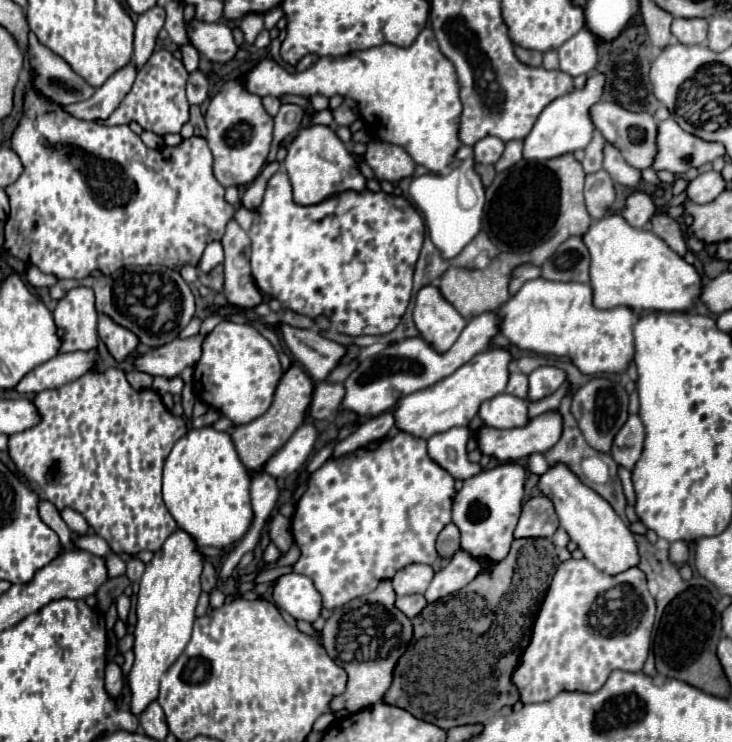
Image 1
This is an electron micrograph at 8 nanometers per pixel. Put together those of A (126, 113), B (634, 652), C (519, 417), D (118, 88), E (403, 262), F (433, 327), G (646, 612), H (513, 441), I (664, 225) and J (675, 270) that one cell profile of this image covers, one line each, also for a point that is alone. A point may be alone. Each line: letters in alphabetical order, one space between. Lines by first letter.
A
B G
C
D
E
F
H
I
J

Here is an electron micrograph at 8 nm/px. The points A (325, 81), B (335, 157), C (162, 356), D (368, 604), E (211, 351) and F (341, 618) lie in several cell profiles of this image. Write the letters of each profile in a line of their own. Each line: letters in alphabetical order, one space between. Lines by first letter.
A
B
C
D F
E

